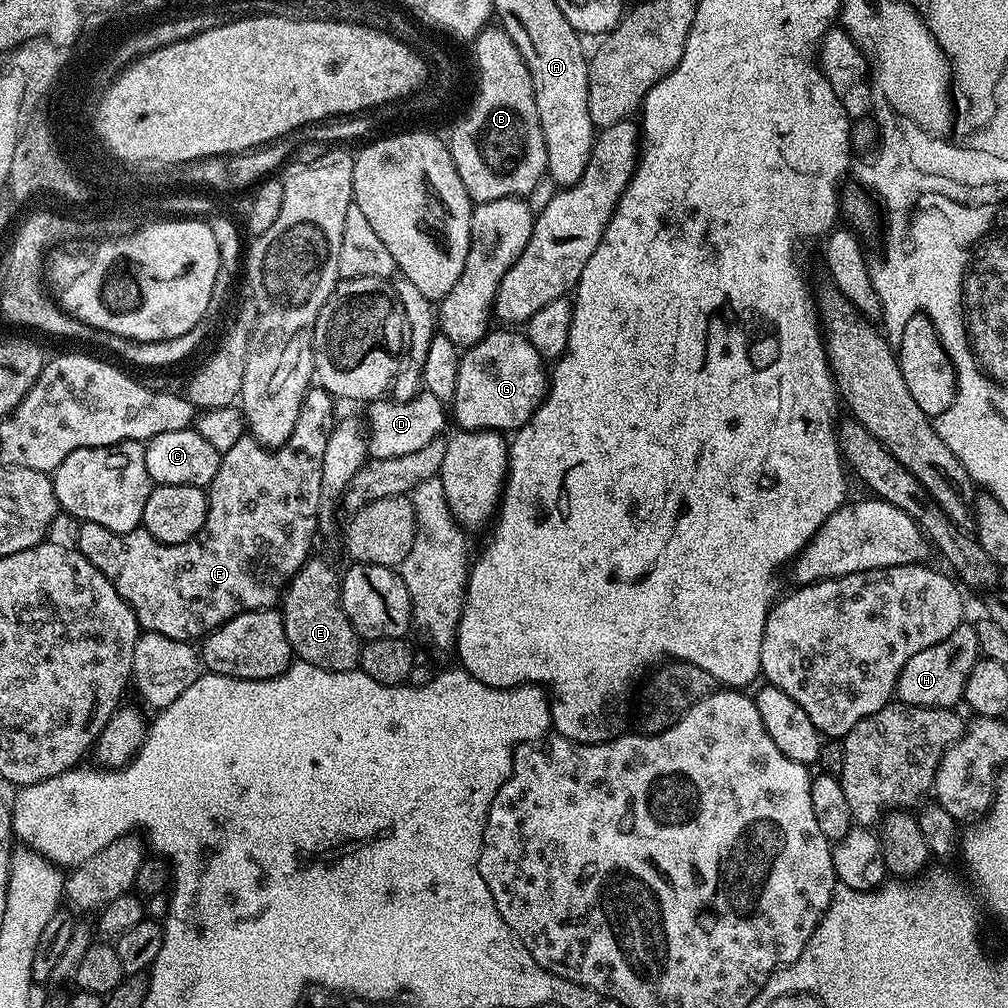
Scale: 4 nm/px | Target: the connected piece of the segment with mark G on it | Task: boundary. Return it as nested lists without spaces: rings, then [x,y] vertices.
[[[490,330],[478,343],[463,349],[458,366],[458,386],[454,386],[450,405],[450,416],[456,419],[457,429],[515,433],[544,400],[550,379],[544,357],[534,350],[527,335],[520,333],[519,336],[516,330],[504,331],[508,332]]]

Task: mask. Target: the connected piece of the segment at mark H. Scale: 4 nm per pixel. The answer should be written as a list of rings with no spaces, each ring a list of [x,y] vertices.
[[[968,622],[961,624],[942,642],[926,646],[919,654],[914,654],[898,674],[895,699],[902,704],[922,706],[923,708],[957,707],[964,699],[964,687],[970,678],[970,670],[981,659],[980,643],[975,627]]]

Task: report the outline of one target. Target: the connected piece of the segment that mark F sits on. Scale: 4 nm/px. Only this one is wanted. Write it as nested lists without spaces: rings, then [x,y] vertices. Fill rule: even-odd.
[[[319,386],[309,387],[308,393],[304,395],[302,406],[298,410],[298,422],[294,426],[294,434],[290,434],[288,441],[281,448],[265,448],[259,444],[251,434],[245,434],[230,446],[220,457],[218,474],[214,474],[212,483],[208,485],[206,491],[208,494],[208,513],[206,522],[202,530],[194,537],[181,544],[163,544],[158,542],[150,535],[143,526],[134,529],[132,532],[111,532],[106,530],[106,526],[97,524],[81,523],[79,525],[80,533],[74,541],[75,547],[80,551],[95,568],[102,570],[105,578],[118,590],[118,594],[128,603],[130,610],[134,610],[134,618],[139,622],[141,629],[154,634],[162,634],[166,638],[175,640],[187,640],[189,642],[199,641],[208,635],[218,626],[222,626],[230,618],[234,618],[243,612],[256,612],[260,608],[272,608],[283,597],[284,589],[298,574],[298,570],[313,555],[312,539],[316,536],[318,529],[318,517],[320,515],[320,491],[322,490],[322,454],[326,454],[326,442],[330,438],[334,427],[332,420],[332,404],[334,397]]]

